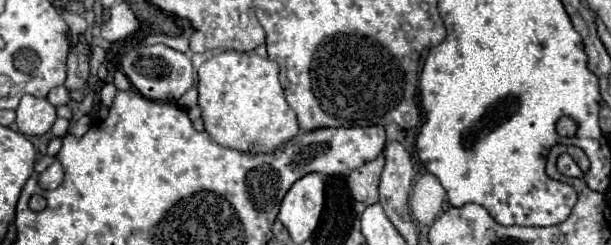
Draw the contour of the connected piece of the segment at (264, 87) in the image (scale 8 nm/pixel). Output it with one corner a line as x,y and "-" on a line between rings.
224,51
198,67
198,93
204,129
218,145
248,155
274,153
300,131
296,113
286,103
280,87
278,65
270,59

